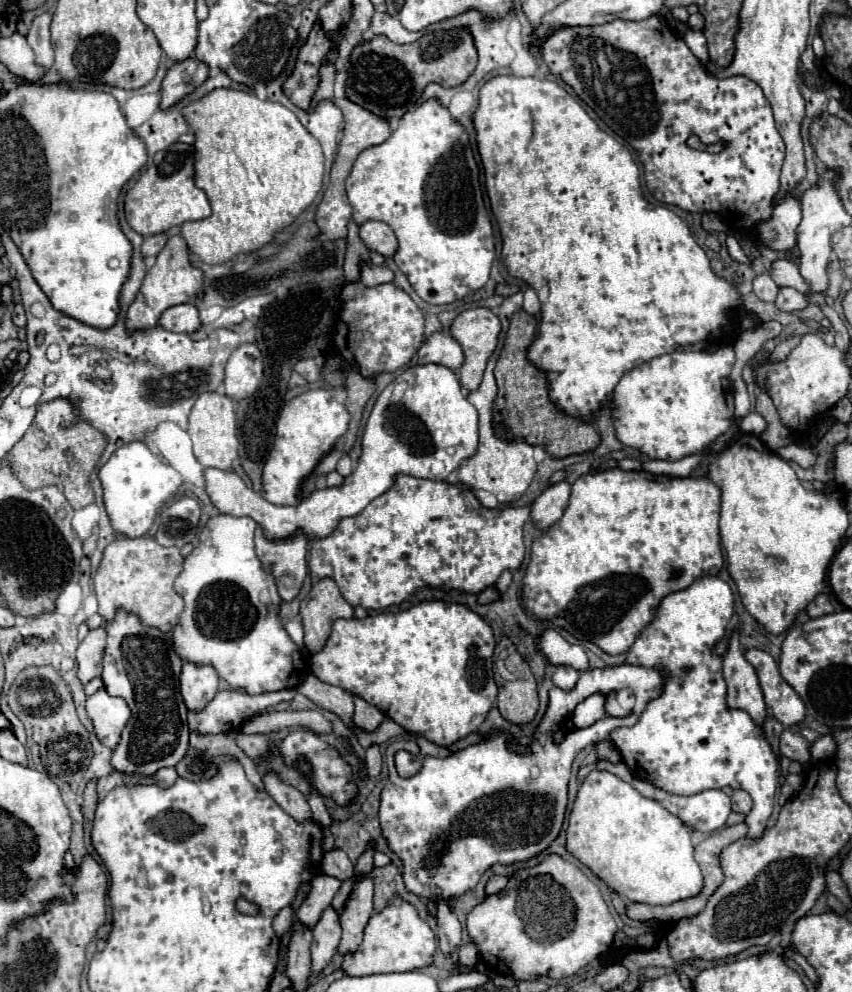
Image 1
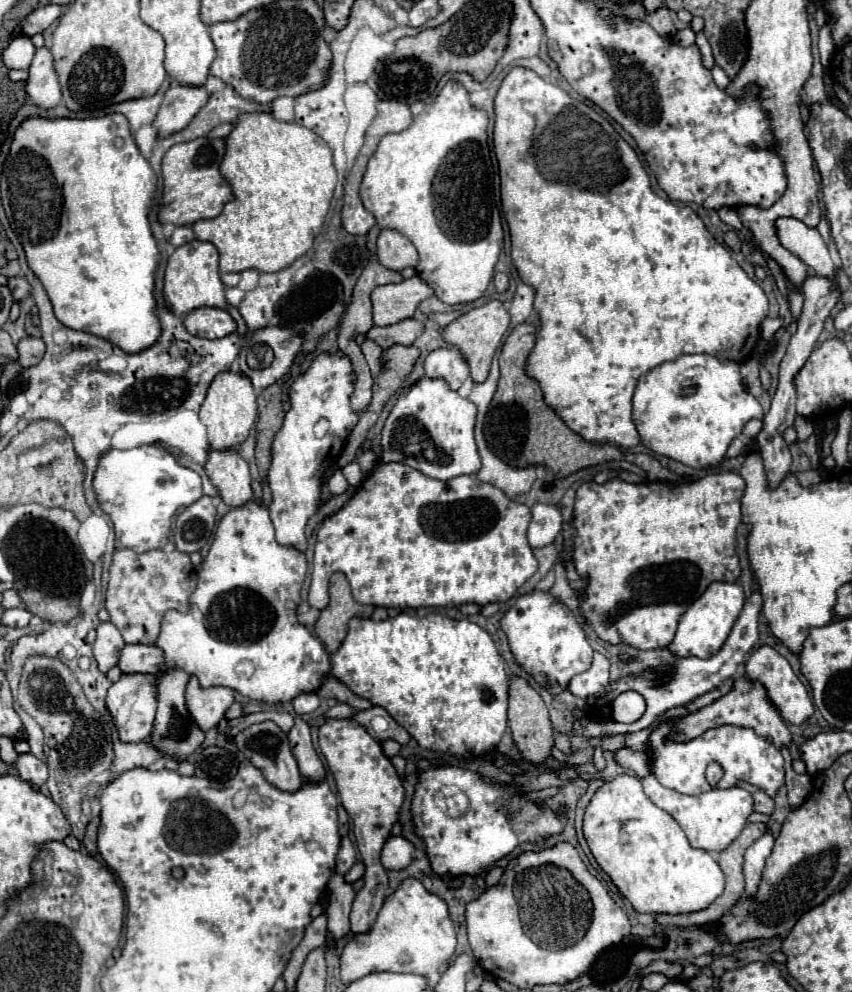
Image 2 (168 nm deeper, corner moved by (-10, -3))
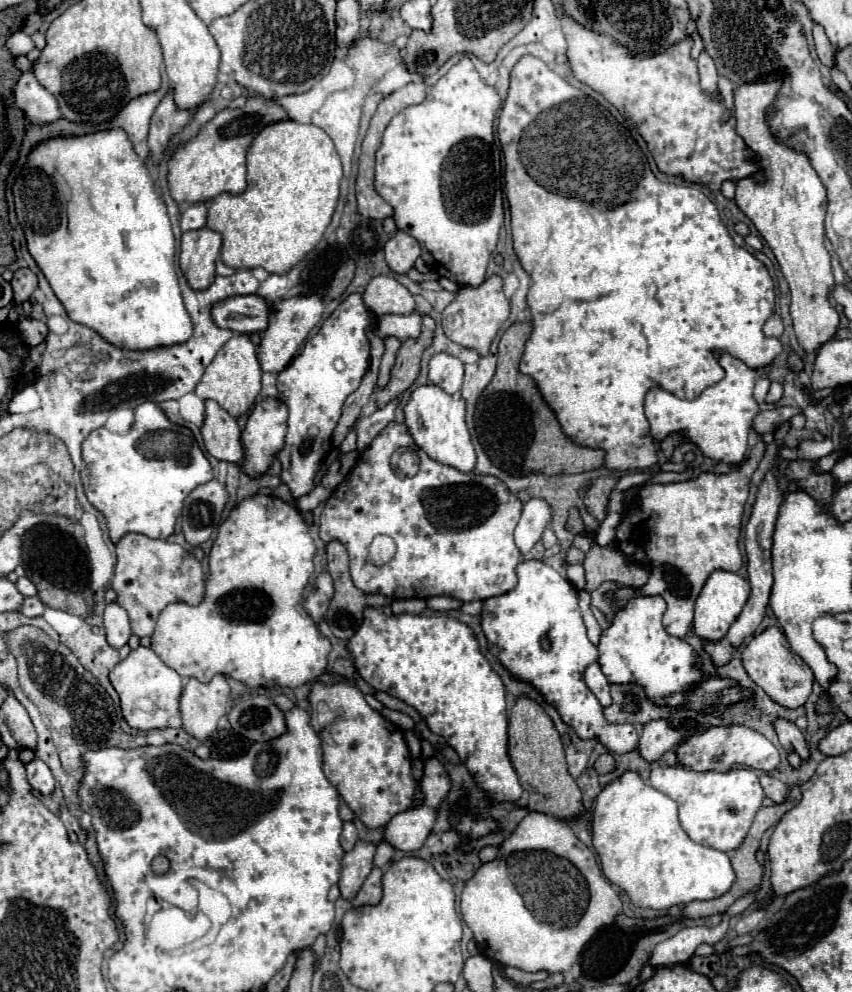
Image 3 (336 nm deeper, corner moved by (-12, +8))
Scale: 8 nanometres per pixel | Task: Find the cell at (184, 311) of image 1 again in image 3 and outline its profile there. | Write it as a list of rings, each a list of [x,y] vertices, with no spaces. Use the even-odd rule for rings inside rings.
[[[257,294],[231,296],[213,304],[211,318],[219,328],[233,332],[261,332],[267,328],[267,302]]]

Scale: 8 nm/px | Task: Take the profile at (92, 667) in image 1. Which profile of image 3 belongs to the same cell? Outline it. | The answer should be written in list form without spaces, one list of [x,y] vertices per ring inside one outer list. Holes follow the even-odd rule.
[[[117,602],[107,604],[105,614],[103,614],[103,626],[105,626],[107,644],[111,648],[121,648],[127,644],[127,640],[131,636],[131,626],[129,626],[127,612],[123,608],[119,608]]]

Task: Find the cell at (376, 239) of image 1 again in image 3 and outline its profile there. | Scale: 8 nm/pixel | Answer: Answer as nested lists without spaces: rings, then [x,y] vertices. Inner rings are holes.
[[[397,230],[385,244],[385,260],[393,272],[405,274],[407,270],[413,268],[419,256],[421,256],[419,242],[403,230]]]

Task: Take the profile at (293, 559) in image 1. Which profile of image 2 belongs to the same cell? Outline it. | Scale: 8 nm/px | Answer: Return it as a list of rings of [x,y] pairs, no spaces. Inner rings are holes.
[[[341,351],[319,353],[309,369],[299,375],[289,387],[289,411],[285,413],[283,427],[273,441],[273,461],[267,473],[267,483],[273,493],[273,503],[269,505],[271,521],[275,525],[277,541],[281,545],[297,547],[305,551],[307,539],[303,535],[307,519],[317,511],[321,479],[329,467],[333,467],[341,455],[343,443],[349,431],[357,425],[359,417],[349,405],[353,393],[355,373],[351,359]],[[319,419],[329,421],[329,429],[323,437],[315,435],[315,423]]]

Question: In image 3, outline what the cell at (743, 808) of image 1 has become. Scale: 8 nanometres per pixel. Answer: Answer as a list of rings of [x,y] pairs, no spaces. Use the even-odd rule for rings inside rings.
[[[763,774],[761,776],[761,786],[763,786],[763,792],[767,798],[771,798],[775,804],[781,804],[785,800],[785,784],[769,774]]]

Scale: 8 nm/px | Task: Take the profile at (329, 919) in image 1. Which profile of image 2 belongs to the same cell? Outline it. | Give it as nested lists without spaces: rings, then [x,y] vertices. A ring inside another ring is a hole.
[[[333,873],[327,889],[329,889],[329,907],[327,907],[329,937],[339,939],[349,933],[349,913],[355,899],[355,889],[351,883],[343,879],[343,875],[337,873]]]

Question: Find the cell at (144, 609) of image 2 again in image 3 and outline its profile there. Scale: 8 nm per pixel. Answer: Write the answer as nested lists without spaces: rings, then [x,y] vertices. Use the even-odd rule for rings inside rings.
[[[127,534],[117,542],[117,566],[115,566],[115,576],[113,576],[111,588],[117,592],[117,604],[127,610],[129,620],[131,620],[131,630],[139,638],[153,634],[157,616],[169,602],[183,600],[193,606],[199,604],[199,600],[203,600],[203,592],[205,592],[203,582],[205,582],[205,574],[203,574],[201,562],[191,552],[187,552],[183,546],[179,546],[175,542],[153,540],[143,534]]]

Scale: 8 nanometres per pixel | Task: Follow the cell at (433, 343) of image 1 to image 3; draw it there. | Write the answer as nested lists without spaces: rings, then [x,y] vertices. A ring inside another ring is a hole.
[[[437,352],[429,360],[429,382],[439,384],[449,394],[457,394],[463,382],[463,362],[447,352]]]

